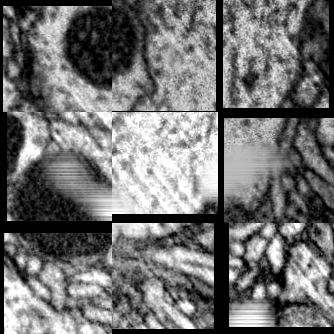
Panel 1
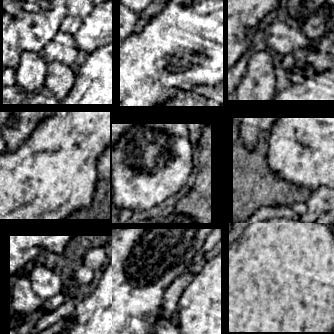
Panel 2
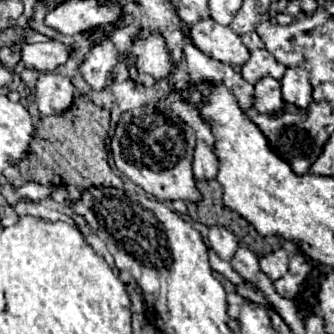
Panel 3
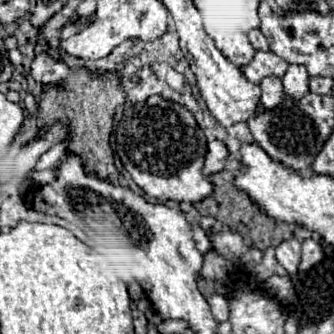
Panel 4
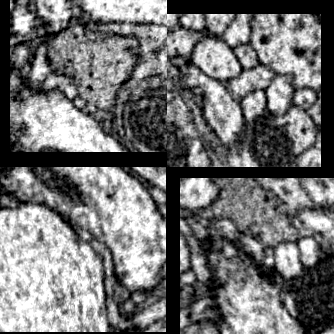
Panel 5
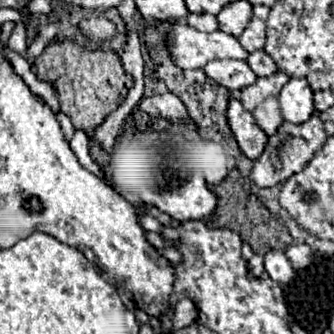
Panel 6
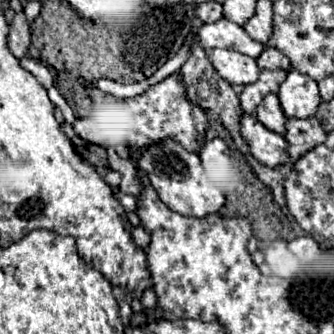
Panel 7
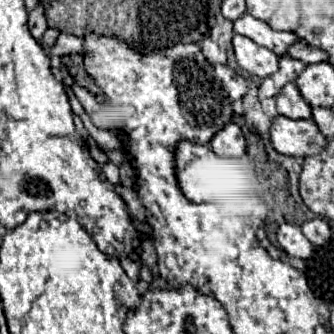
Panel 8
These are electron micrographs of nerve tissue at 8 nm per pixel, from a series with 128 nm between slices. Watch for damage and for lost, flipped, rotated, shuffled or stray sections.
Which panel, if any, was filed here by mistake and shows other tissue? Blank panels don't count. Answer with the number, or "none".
1

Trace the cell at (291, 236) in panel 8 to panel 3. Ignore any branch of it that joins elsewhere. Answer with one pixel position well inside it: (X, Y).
(275, 266)

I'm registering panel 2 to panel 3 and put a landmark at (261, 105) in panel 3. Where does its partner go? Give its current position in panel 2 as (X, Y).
(56, 90)

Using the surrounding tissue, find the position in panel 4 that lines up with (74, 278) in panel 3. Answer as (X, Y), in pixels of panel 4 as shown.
(74, 276)

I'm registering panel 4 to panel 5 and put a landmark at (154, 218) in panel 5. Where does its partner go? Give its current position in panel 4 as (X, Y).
(170, 226)

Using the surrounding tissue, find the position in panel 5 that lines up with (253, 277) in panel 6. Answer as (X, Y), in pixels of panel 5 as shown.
(265, 263)

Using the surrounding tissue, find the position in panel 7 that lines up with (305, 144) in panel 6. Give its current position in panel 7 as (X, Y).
(303, 139)

